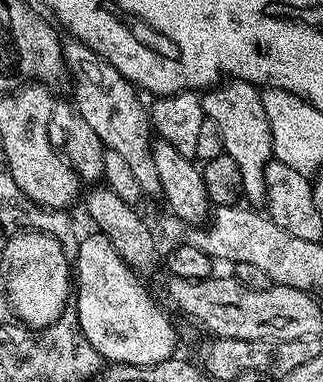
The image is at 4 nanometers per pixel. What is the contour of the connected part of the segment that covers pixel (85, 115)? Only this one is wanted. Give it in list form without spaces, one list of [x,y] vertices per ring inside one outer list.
[[[68,40],[63,43],[62,49],[67,77],[72,77],[70,98],[76,111],[80,113],[82,120],[86,120],[86,124],[90,124],[90,128],[94,128],[94,133],[98,135],[98,140],[102,140],[105,148],[124,157],[133,172],[134,180],[138,180],[141,191],[145,195],[159,195],[158,171],[154,168],[152,142],[148,138],[150,114],[146,106],[140,103],[141,95],[137,87],[127,82],[106,59],[98,56],[86,44]]]

